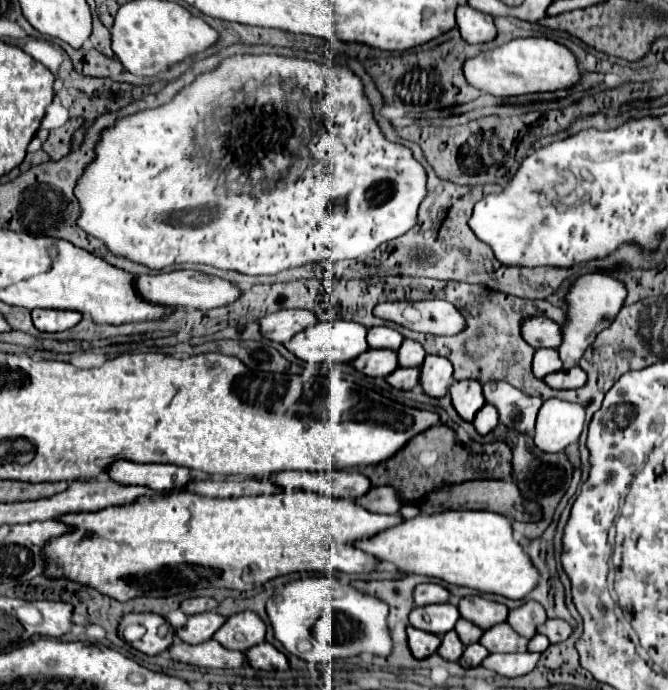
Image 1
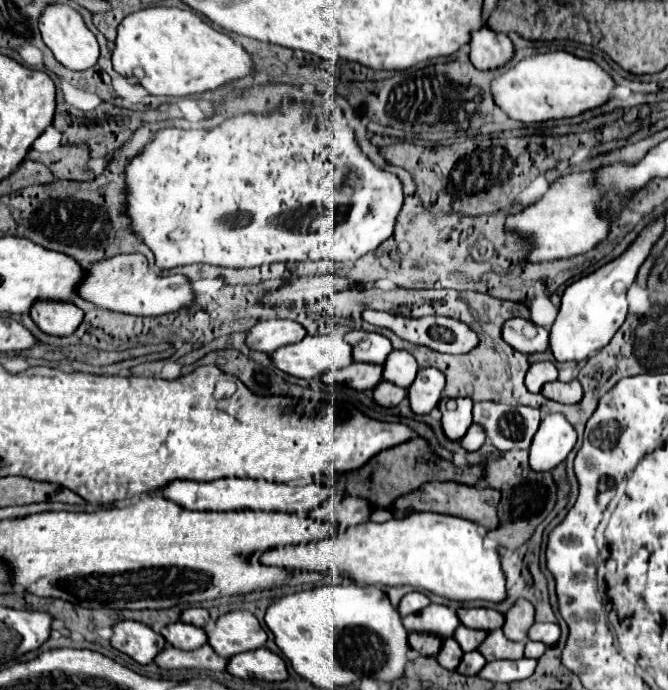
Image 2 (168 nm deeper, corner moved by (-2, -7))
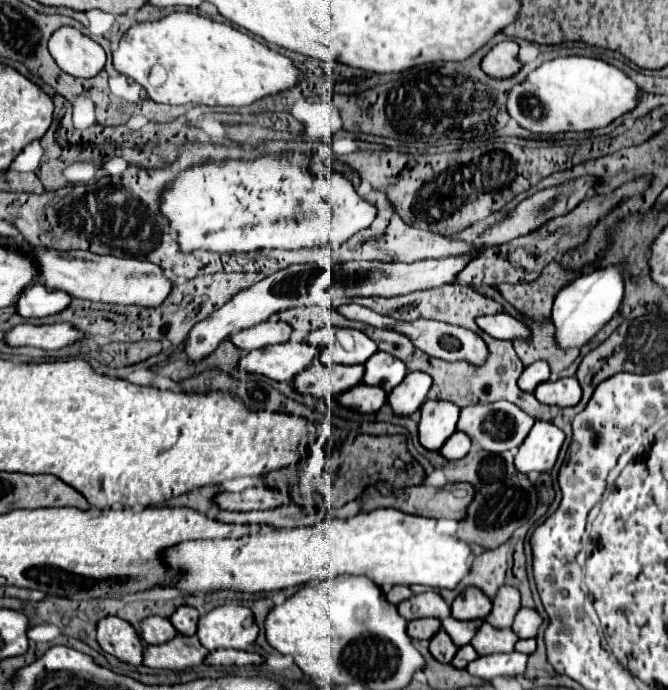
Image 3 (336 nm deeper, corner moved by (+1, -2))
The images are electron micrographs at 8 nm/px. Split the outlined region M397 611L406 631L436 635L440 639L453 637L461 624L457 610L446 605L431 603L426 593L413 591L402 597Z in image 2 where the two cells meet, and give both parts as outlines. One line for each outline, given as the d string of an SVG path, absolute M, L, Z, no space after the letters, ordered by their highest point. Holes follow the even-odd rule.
M414 590L402 597L397 611L401 617L406 617L410 614L422 611L422 609L425 609L428 605L431 605L431 600L427 594Z
M428 605L422 611L401 617L406 631L436 635L440 639L453 637L456 628L461 624L457 610L446 605Z

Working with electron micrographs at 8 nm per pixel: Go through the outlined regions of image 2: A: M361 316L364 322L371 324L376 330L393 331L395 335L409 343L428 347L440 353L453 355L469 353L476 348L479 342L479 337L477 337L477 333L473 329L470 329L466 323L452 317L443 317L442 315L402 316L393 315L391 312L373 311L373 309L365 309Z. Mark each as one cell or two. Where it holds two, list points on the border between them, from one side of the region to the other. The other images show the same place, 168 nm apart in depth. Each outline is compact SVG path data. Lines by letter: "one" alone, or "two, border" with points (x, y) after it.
A: one

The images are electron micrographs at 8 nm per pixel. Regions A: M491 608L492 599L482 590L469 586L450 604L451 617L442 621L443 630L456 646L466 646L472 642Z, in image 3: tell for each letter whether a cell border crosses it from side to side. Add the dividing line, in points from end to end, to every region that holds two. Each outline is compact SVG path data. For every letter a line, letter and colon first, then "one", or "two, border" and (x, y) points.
A: two, border (451, 617), (462, 620), (474, 619), (476, 617), (483, 619)

